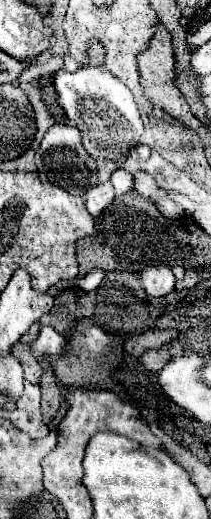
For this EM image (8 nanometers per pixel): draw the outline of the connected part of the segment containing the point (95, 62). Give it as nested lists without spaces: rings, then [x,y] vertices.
[[[97,40],[89,44],[89,54],[91,54],[89,66],[79,68],[77,72],[59,70],[55,74],[55,90],[59,96],[59,104],[63,106],[65,114],[69,114],[69,122],[73,126],[79,126],[89,154],[93,158],[119,160],[139,146],[139,138],[143,134],[143,122],[131,90],[119,78],[103,70],[105,52]]]

